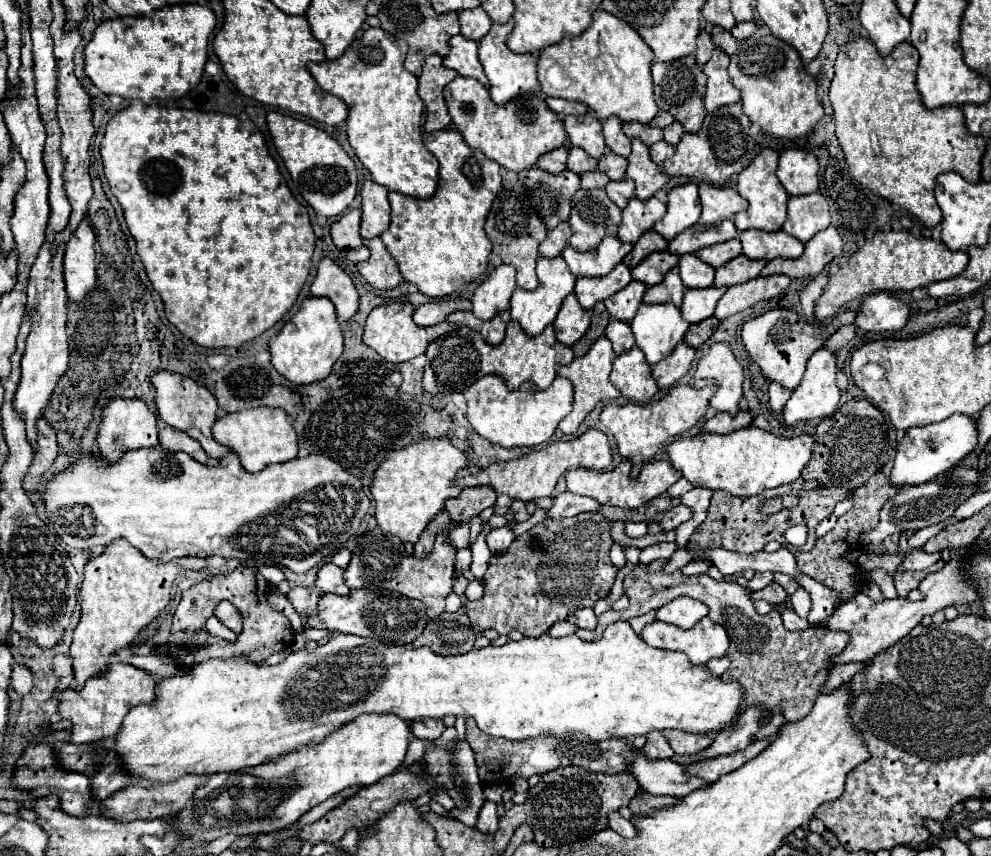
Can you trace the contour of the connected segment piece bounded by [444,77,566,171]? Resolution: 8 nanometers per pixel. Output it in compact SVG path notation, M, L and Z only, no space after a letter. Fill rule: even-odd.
M456 77L446 85L444 97L452 123L456 125L456 131L464 137L464 141L470 143L472 149L482 149L488 159L510 171L524 171L528 167L534 167L544 153L562 147L566 141L562 121L546 107L544 99L540 99L540 93L520 97L500 107L492 103L490 93L482 83L470 77Z

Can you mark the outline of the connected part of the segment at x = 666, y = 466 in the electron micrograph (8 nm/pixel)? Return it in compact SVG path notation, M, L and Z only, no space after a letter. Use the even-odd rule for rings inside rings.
M622 461L622 463L620 463L616 469L612 469L612 471L586 471L586 469L572 469L572 471L566 473L566 487L568 487L570 493L592 497L592 499L596 499L596 501L602 503L602 505L616 505L616 507L624 507L624 509L636 509L636 507L640 507L640 505L644 505L644 503L656 499L658 495L662 495L662 493L664 493L672 483L676 483L676 481L682 477L682 473L676 471L668 461L652 461L652 463L642 465L642 471L640 471L640 475L638 475L636 479L630 479L630 477L628 477L630 467L632 467L630 461Z

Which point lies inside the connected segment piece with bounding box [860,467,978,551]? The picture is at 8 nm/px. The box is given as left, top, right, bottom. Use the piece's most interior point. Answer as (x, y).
(923, 505)

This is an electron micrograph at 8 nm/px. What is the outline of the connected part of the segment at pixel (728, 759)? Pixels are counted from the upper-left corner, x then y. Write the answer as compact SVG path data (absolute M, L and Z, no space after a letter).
M766 737L766 739L760 739L758 743L752 743L744 751L736 751L736 753L730 753L730 755L722 755L722 757L692 763L692 765L686 767L686 773L696 775L696 777L700 777L708 783L716 783L722 775L740 769L744 763L748 763L750 759L760 755L770 743L772 743L772 737Z

